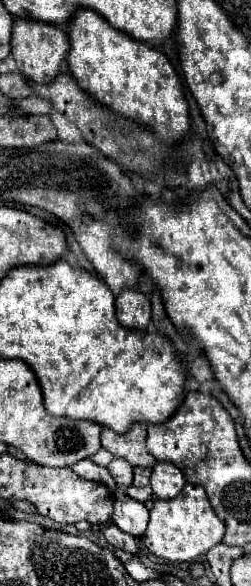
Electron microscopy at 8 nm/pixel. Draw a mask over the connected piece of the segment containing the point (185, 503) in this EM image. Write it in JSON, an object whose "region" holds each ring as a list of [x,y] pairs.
{"region":[[[186,483],[175,499],[155,501],[151,509],[149,527],[143,535],[143,543],[149,553],[167,561],[197,561],[203,553],[207,553],[213,545],[221,543],[225,535],[225,523],[215,515],[203,487]]]}

